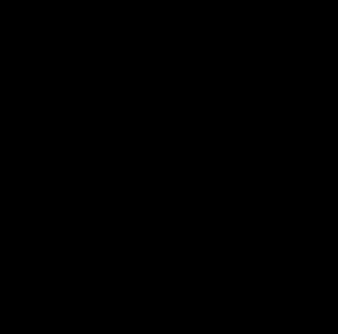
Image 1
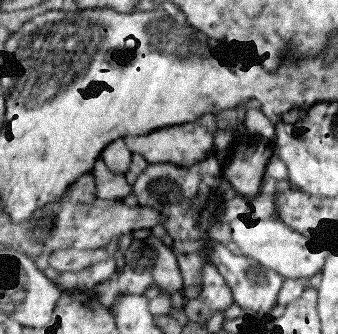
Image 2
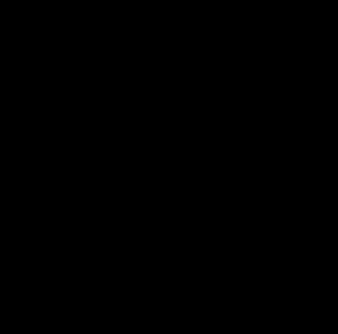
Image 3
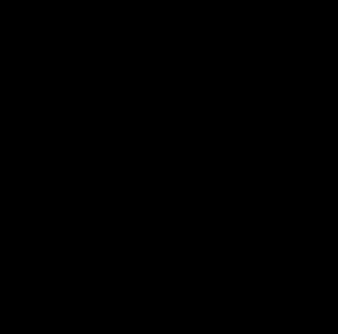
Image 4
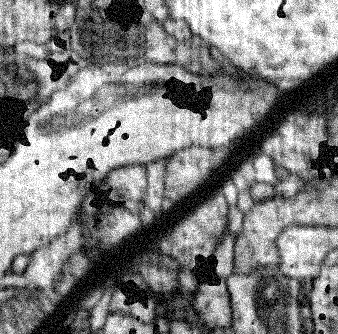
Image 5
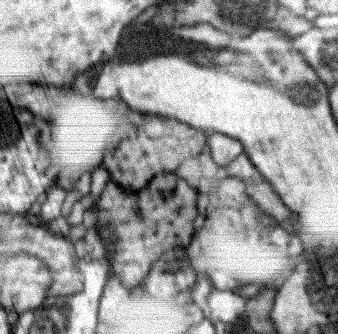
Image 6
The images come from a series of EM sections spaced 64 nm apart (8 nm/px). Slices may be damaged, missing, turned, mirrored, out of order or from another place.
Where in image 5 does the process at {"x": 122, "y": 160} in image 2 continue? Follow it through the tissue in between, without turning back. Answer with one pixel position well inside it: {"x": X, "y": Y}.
{"x": 131, "y": 183}

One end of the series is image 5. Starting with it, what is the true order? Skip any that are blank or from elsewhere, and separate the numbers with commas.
5, 6, 2

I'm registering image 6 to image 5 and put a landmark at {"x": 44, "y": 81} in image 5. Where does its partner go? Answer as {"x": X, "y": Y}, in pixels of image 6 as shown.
{"x": 307, "y": 53}

